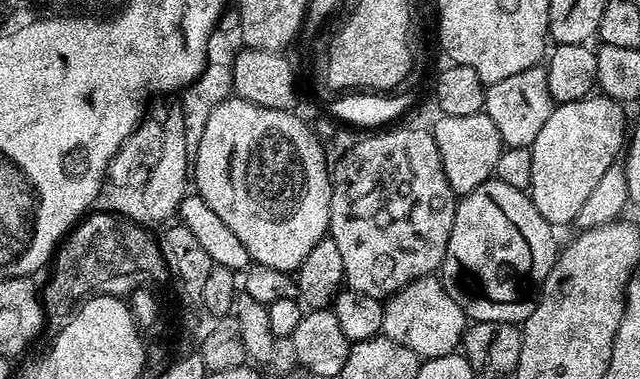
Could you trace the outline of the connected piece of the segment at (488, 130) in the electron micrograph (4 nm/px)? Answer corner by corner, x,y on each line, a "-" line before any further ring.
484,112
476,116
445,116
432,129
445,176
455,195
461,196
480,188
489,178
495,177
496,160
500,160
503,144
496,124

